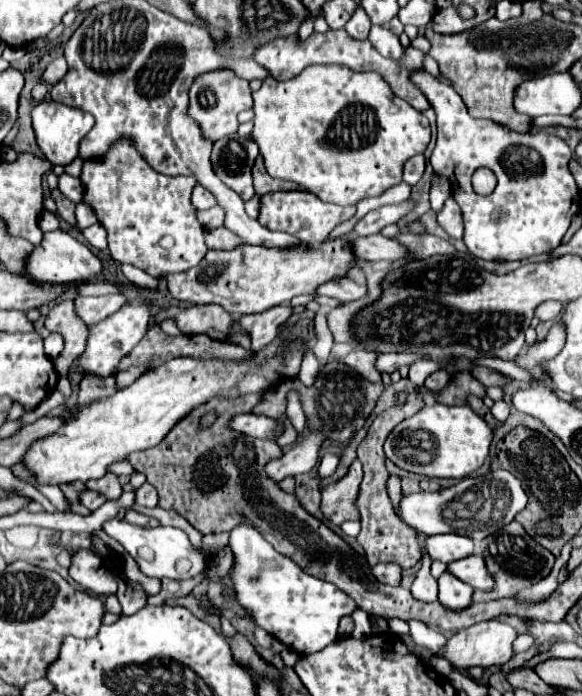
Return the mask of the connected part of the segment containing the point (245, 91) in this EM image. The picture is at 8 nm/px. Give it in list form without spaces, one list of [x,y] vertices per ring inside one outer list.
[[[215,70],[215,72],[205,72],[205,74],[197,76],[191,90],[189,90],[189,100],[191,100],[189,112],[187,112],[189,118],[193,118],[199,124],[203,136],[211,142],[233,134],[235,128],[239,126],[237,114],[241,110],[249,110],[253,106],[249,82],[241,80],[231,70]]]

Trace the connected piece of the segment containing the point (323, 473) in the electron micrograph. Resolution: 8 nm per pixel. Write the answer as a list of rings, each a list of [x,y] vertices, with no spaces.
[[[327,453],[320,459],[320,464],[318,467],[318,476],[322,479],[332,475],[338,464],[339,464],[339,456],[332,454],[332,453]]]

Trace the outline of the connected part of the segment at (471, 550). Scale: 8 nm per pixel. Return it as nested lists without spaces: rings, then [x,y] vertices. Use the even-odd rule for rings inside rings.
[[[437,534],[427,538],[427,552],[431,558],[437,558],[445,564],[453,560],[461,560],[465,556],[475,554],[475,542],[467,536],[449,536],[449,534]]]

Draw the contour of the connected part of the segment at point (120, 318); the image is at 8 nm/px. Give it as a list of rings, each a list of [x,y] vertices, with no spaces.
[[[129,300],[113,316],[101,320],[101,324],[89,326],[87,348],[85,348],[83,356],[79,356],[77,362],[81,364],[81,368],[85,372],[95,372],[95,374],[101,374],[101,376],[113,374],[119,360],[139,344],[139,340],[147,332],[147,324],[149,324],[149,306],[147,306],[147,302],[145,300]]]

